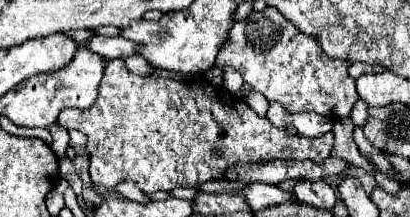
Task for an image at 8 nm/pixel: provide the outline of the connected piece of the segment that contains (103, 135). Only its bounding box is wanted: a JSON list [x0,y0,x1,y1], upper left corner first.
[58,63,334,195]

